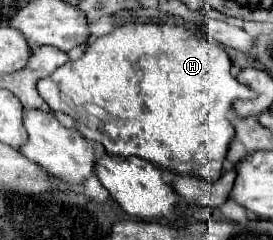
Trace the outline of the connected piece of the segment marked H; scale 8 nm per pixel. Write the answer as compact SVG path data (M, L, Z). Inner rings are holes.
M125 22L117 24L113 32L89 42L79 60L69 60L51 76L41 78L37 88L53 112L75 118L77 130L87 140L101 142L109 154L139 156L177 174L193 174L199 170L205 180L213 182L221 176L223 160L235 134L229 122L233 100L253 98L253 90L237 82L229 68L231 62L223 46L201 34L181 32L177 24Z

